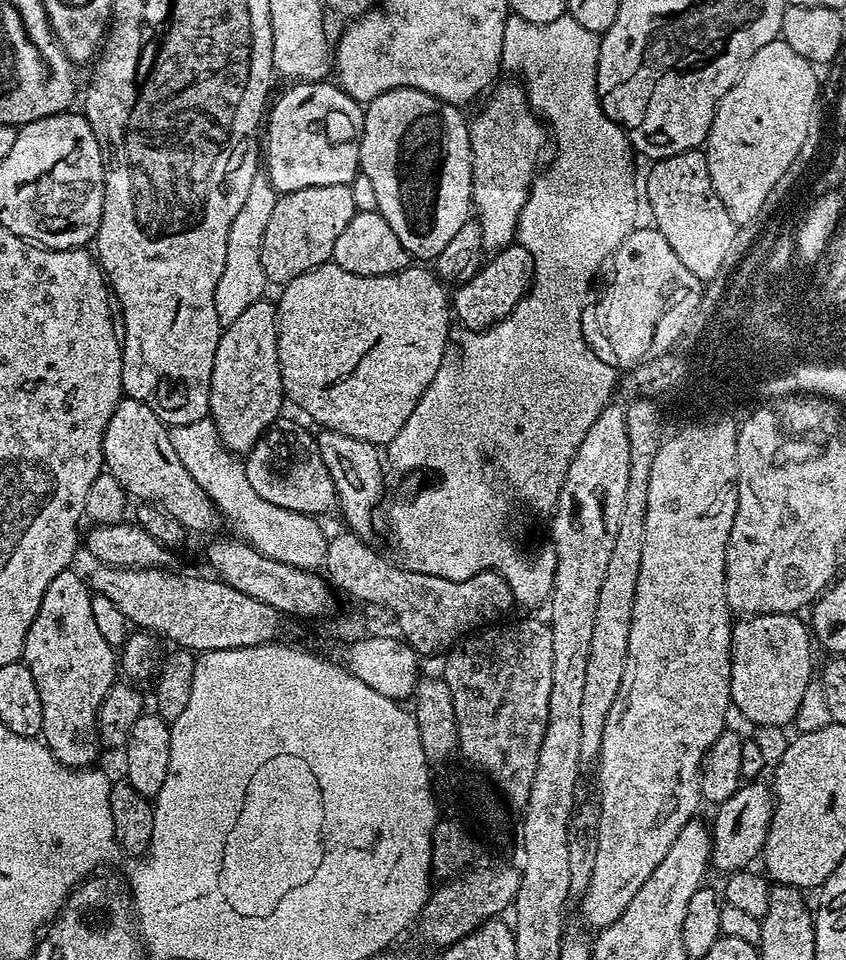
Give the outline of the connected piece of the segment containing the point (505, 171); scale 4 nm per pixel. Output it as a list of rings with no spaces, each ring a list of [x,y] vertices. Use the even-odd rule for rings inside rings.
[[[519,83],[499,84],[487,93],[488,101],[468,125],[474,220],[480,226],[481,245],[488,250],[513,243],[520,211],[532,187],[536,159],[544,148],[544,136],[546,140],[545,125],[528,105],[523,87]]]

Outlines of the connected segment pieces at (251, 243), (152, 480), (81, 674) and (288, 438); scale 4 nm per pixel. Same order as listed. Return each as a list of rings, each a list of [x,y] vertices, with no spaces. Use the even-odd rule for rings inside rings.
[[[257,174],[254,186],[250,186],[250,195],[242,210],[238,210],[234,222],[230,222],[230,234],[226,238],[226,270],[222,270],[222,278],[218,278],[218,286],[214,290],[214,310],[218,310],[218,322],[223,326],[234,322],[246,310],[246,306],[254,306],[265,295],[264,288],[269,287],[266,274],[262,270],[262,234],[266,234],[266,222],[270,222],[270,214],[274,211],[277,191],[268,183],[267,175]]]
[[[121,399],[110,422],[104,428],[102,450],[104,451],[104,468],[111,476],[118,478],[118,482],[133,501],[156,504],[162,510],[166,510],[166,514],[174,514],[174,518],[178,518],[178,522],[189,533],[219,533],[216,532],[219,530],[220,524],[222,525],[219,508],[208,497],[206,490],[202,490],[202,486],[198,486],[198,482],[194,482],[190,470],[186,470],[186,466],[182,466],[182,458],[178,458],[178,454],[174,454],[169,425],[163,424],[158,418],[158,414],[154,414],[154,410],[150,410],[150,406],[137,400]]]
[[[75,570],[58,574],[50,586],[46,586],[46,594],[42,594],[42,606],[38,606],[38,614],[30,626],[24,639],[22,663],[34,674],[34,686],[38,686],[38,698],[42,698],[42,730],[40,736],[48,745],[52,756],[68,768],[87,768],[95,765],[96,755],[102,752],[102,745],[96,734],[98,708],[102,706],[102,698],[117,683],[117,653],[102,638],[98,626],[94,622],[92,609],[93,593],[89,585]]]
[[[282,420],[273,424],[245,455],[243,465],[250,486],[274,506],[316,518],[339,507],[334,482],[318,453],[315,435],[292,422]]]

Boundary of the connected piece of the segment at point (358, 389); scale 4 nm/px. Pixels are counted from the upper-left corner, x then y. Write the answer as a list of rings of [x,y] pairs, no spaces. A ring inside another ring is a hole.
[[[331,262],[319,264],[317,268],[298,274],[283,285],[280,300],[275,301],[276,329],[278,330],[278,366],[282,374],[282,386],[285,397],[292,400],[321,429],[329,428],[338,434],[350,434],[350,438],[362,438],[362,442],[370,442],[377,446],[387,446],[394,438],[398,438],[398,430],[406,426],[410,414],[414,414],[414,406],[422,398],[422,394],[434,382],[434,374],[444,365],[448,348],[448,316],[450,320],[450,296],[435,271],[424,266],[409,266],[394,274],[378,274],[363,276],[350,274],[350,270],[342,270],[342,266]]]

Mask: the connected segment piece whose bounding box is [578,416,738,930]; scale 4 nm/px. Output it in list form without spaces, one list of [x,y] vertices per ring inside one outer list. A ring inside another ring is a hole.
[[[730,417],[721,420],[708,420],[705,424],[692,424],[672,437],[661,439],[658,454],[654,454],[654,462],[650,462],[650,478],[646,494],[646,534],[642,541],[642,566],[638,566],[638,590],[634,590],[634,614],[630,618],[630,646],[626,646],[626,666],[622,670],[622,686],[618,686],[618,694],[614,694],[614,706],[610,706],[610,714],[606,714],[606,726],[602,730],[602,750],[598,767],[600,767],[600,800],[598,811],[600,821],[596,824],[598,834],[598,854],[594,858],[594,874],[590,874],[590,886],[579,897],[580,912],[593,924],[596,930],[608,928],[620,917],[622,910],[630,906],[630,898],[642,890],[642,882],[654,874],[654,866],[666,858],[670,846],[674,846],[674,838],[686,822],[696,815],[696,807],[702,804],[700,794],[700,763],[705,754],[714,746],[718,737],[726,731],[724,719],[730,713],[732,691],[730,690],[730,670],[732,669],[732,625],[733,613],[726,602],[726,586],[724,585],[724,567],[726,566],[726,546],[730,542],[730,530],[734,526],[736,513],[736,478],[738,469],[738,424]]]

